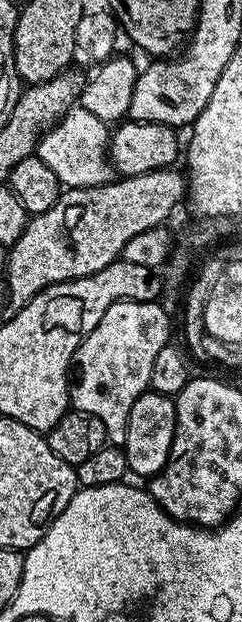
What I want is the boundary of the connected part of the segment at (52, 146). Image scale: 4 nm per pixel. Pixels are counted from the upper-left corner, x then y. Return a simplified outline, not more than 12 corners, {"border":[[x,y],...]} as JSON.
{"border":[[74,105],[37,139],[62,187],[115,178],[110,127]]}

